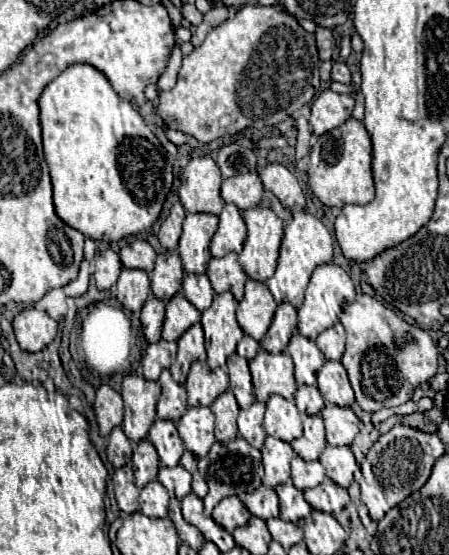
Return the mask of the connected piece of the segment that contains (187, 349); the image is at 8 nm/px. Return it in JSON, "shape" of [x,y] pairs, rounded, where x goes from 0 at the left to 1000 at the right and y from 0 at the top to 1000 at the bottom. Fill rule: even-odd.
{"shape":[[[443,582],[425,586],[408,604],[403,611],[394,614],[399,618],[399,629],[394,629],[394,647],[390,654],[381,658],[381,676],[394,690],[412,690],[412,679],[421,672],[421,661],[430,650],[448,650],[457,654],[461,640],[457,640],[457,625],[452,625],[452,593]]]}

